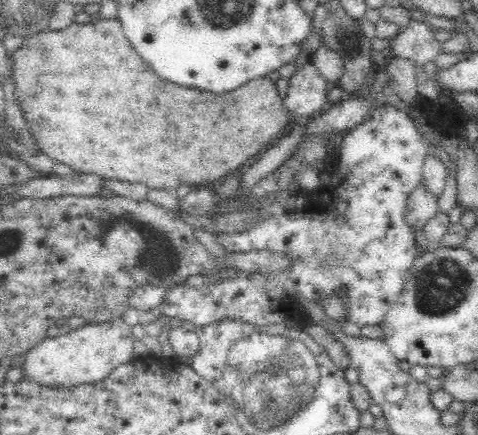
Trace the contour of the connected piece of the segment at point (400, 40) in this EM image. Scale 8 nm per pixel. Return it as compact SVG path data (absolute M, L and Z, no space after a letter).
M413 21L409 27L391 39L391 49L397 58L410 59L414 65L424 67L441 54L442 43L433 38L431 26L424 21Z

